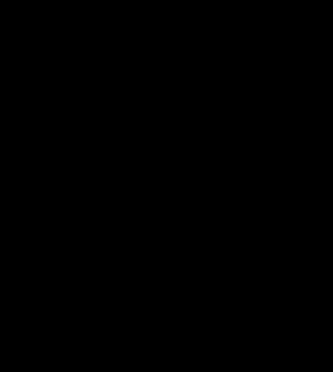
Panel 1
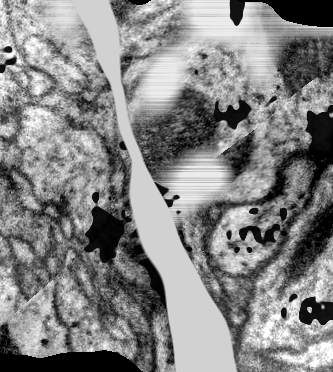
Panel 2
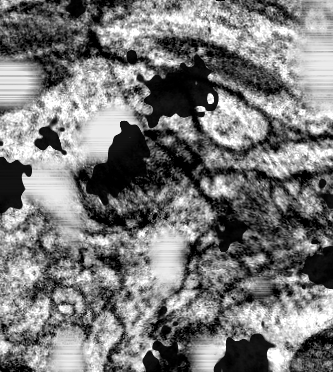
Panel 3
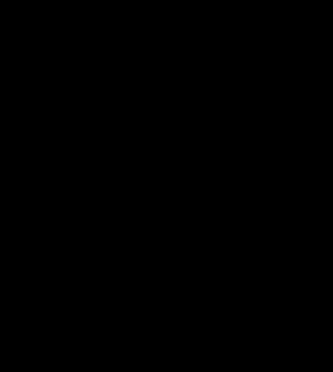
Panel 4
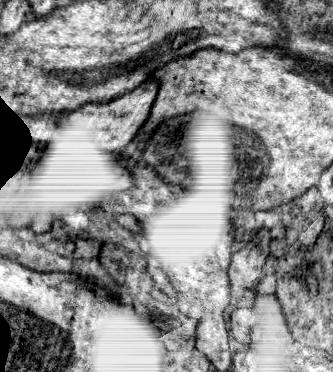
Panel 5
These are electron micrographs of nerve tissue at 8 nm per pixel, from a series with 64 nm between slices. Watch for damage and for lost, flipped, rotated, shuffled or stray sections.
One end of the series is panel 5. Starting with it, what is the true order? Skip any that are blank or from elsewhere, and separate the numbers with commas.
5, 3, 2

